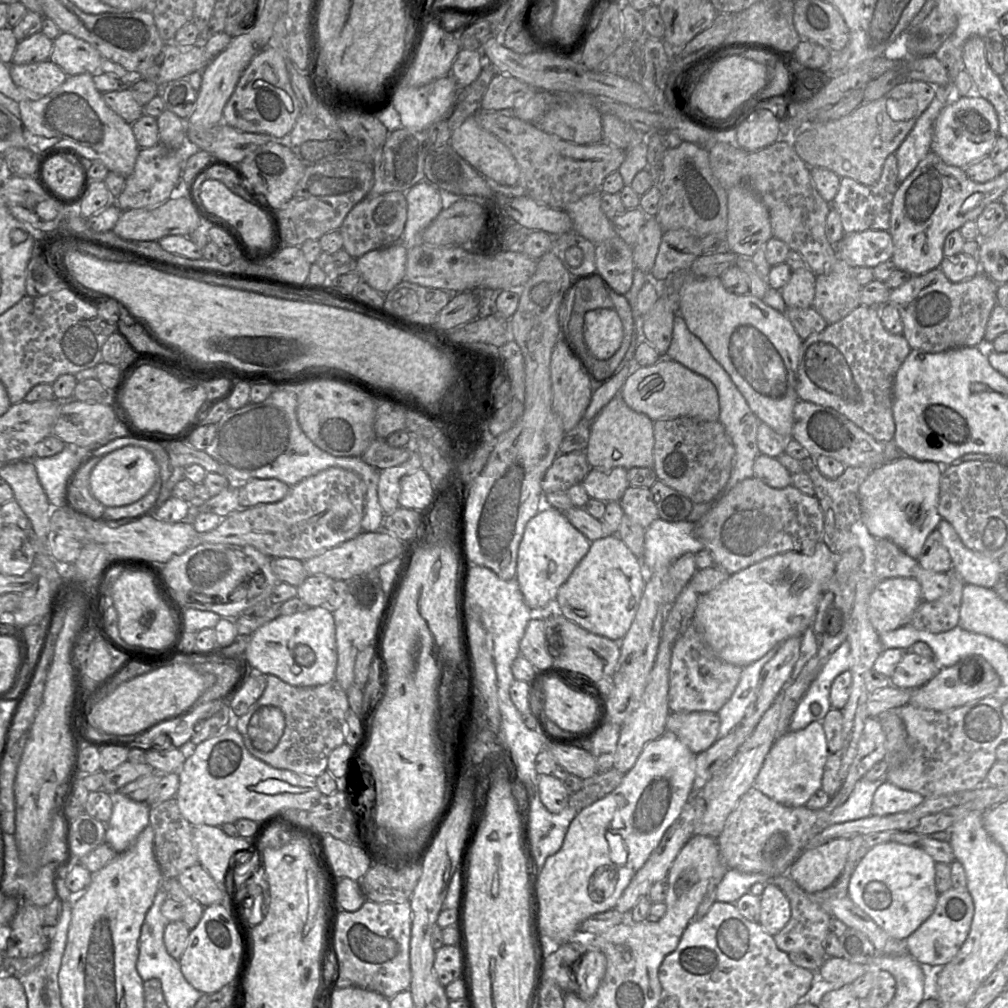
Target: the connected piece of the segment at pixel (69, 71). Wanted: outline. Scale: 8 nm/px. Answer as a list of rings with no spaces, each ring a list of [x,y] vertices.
[[[62,32],[53,40],[50,61],[58,65],[68,76],[100,71],[103,57],[88,42]]]

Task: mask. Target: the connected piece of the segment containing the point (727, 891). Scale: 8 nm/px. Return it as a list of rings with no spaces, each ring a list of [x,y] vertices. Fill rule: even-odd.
[[[728,869],[719,883],[716,891],[716,901],[735,903],[741,896],[747,894],[756,883],[768,883],[773,877],[761,873],[744,873]]]

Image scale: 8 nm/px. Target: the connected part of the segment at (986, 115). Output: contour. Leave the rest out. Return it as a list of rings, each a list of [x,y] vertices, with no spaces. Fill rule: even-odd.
[[[976,94],[953,97],[935,121],[931,151],[947,165],[965,169],[989,156],[999,137],[999,121],[993,105]]]

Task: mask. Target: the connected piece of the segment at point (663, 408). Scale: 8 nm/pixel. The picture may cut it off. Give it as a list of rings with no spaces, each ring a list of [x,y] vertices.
[[[666,357],[654,365],[635,367],[619,395],[631,409],[647,415],[652,421],[678,417],[719,421],[719,399],[714,384],[704,376]]]

